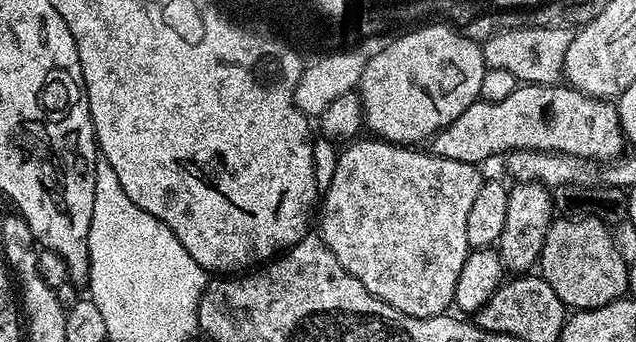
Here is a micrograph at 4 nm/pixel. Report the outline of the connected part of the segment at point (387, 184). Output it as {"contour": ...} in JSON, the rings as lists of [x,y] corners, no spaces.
{"contour":[[[362,140],[347,144],[334,165],[330,186],[327,189],[325,186],[320,201],[320,236],[332,255],[340,259],[340,267],[356,275],[376,299],[388,303],[388,307],[396,307],[404,315],[441,317],[454,305],[456,281],[468,254],[468,211],[480,192],[483,174],[478,174],[479,170],[468,163],[410,157],[409,148],[390,141]]]}

